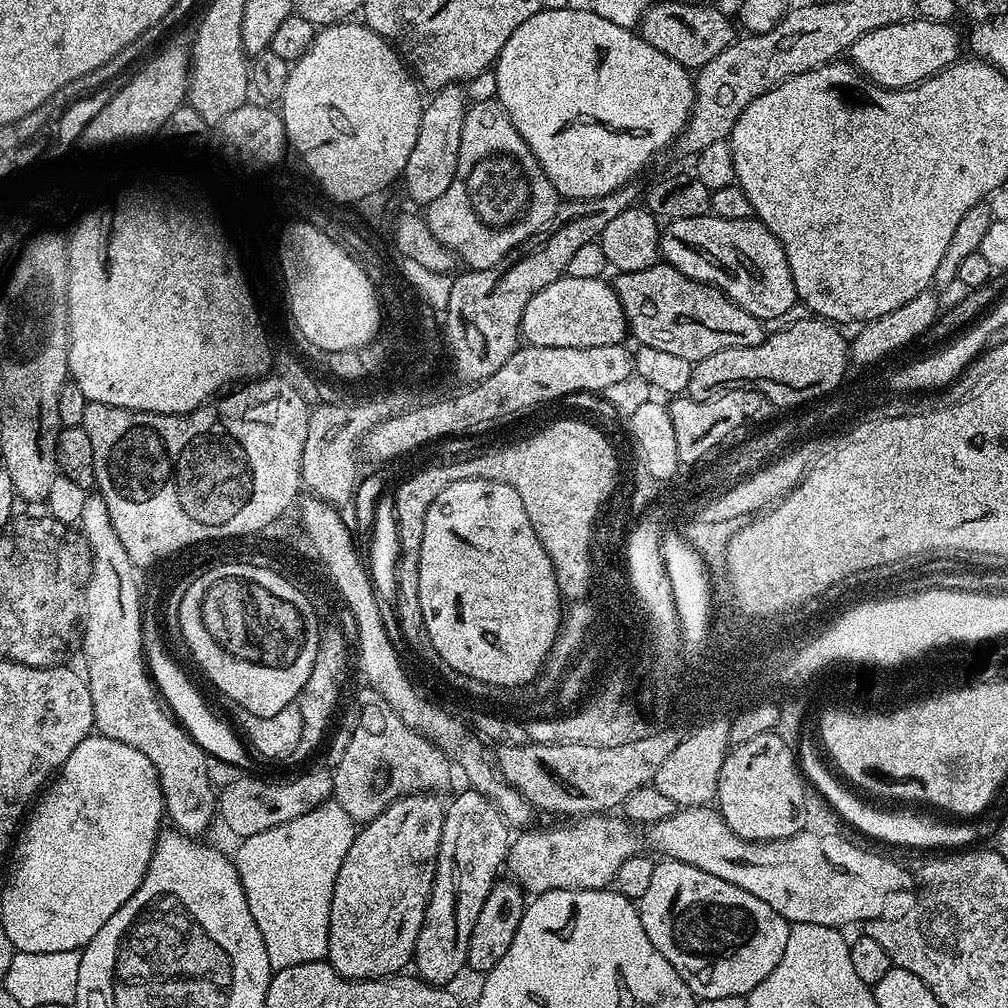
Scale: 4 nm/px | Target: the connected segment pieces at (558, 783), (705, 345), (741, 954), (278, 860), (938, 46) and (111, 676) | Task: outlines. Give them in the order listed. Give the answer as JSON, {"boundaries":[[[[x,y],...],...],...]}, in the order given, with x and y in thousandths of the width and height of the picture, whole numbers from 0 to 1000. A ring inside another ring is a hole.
{"boundaries":[[[[642,727],[635,734],[604,742],[576,739],[495,739],[493,765],[501,775],[515,784],[531,803],[565,808],[592,809],[616,801],[622,788],[644,778],[663,745],[673,737],[672,727]]],[[[652,260],[641,268],[617,270],[610,276],[612,278],[609,278],[609,285],[619,305],[619,313],[623,316],[625,333],[632,337],[632,342],[661,347],[673,355],[689,359],[696,355],[704,355],[704,351],[712,347],[752,343],[760,332],[759,318],[748,315],[748,312],[736,308],[736,304],[727,300],[717,288],[709,286],[707,282],[697,282],[688,276],[681,276],[677,268],[664,262]]],[[[659,851],[651,856],[645,880],[641,882],[641,887],[637,887],[637,891],[633,895],[633,904],[637,919],[641,923],[641,931],[645,931],[645,935],[649,935],[653,946],[657,946],[657,950],[661,950],[661,954],[665,954],[665,958],[669,958],[669,962],[673,962],[673,970],[677,970],[677,974],[681,974],[683,981],[694,992],[728,990],[729,988],[741,989],[742,985],[748,982],[748,978],[752,978],[752,974],[756,974],[760,970],[760,966],[764,966],[764,962],[768,962],[768,958],[772,958],[772,950],[776,950],[776,942],[780,942],[780,931],[784,918],[781,913],[776,911],[776,907],[764,903],[764,899],[760,899],[760,895],[756,895],[756,891],[748,891],[748,887],[744,887],[724,875],[716,875],[716,871],[708,871],[708,867],[700,867],[700,863],[692,863],[692,859],[685,859],[676,853]]],[[[327,792],[312,804],[300,808],[300,812],[280,815],[280,819],[268,819],[268,823],[260,823],[260,827],[244,829],[237,834],[238,842],[232,848],[236,871],[240,875],[240,883],[244,883],[248,907],[252,907],[252,915],[256,923],[260,923],[260,935],[264,935],[264,946],[272,962],[324,949],[331,875],[335,871],[335,863],[339,863],[343,843],[347,843],[347,835],[351,835],[354,824],[354,814],[349,813],[347,808],[343,808],[343,804],[339,804],[339,800]]],[[[906,18],[855,34],[843,49],[843,60],[854,75],[876,87],[903,87],[953,59],[954,36],[935,20]]],[[[88,490],[85,494],[85,502],[81,505],[77,528],[81,536],[87,540],[91,551],[91,568],[88,571],[87,580],[84,581],[81,646],[90,695],[93,697],[94,725],[98,729],[122,736],[125,740],[130,740],[133,744],[144,748],[158,768],[164,807],[168,814],[173,815],[172,820],[184,829],[199,830],[199,826],[204,824],[209,817],[210,812],[213,813],[216,804],[216,792],[213,781],[210,782],[206,762],[208,754],[199,740],[166,705],[148,670],[141,635],[141,583],[139,579],[135,580],[137,567],[131,559],[129,550],[125,550],[125,542],[121,542],[117,530],[113,530],[113,522],[109,518],[109,506],[105,506],[105,498],[99,491]]]]}

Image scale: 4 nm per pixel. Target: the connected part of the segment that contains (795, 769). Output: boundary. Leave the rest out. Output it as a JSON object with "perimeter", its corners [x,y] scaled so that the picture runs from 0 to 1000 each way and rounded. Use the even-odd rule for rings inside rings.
{"perimeter":[[[770,724],[756,726],[742,736],[731,738],[716,756],[709,791],[712,805],[724,823],[728,823],[728,827],[732,827],[737,833],[775,833],[799,824],[802,790],[798,787],[798,774],[794,771],[794,762],[790,759],[790,750],[786,747],[785,740],[773,728]]]}

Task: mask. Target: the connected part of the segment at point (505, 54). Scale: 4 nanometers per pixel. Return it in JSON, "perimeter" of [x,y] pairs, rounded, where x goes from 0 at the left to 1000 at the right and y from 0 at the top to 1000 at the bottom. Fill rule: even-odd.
{"perimeter":[[[570,6],[537,8],[534,14],[522,18],[522,22],[518,22],[518,26],[514,26],[514,30],[510,30],[510,34],[506,34],[506,38],[502,38],[502,46],[498,46],[496,57],[490,64],[494,81],[492,98],[496,100],[502,113],[506,113],[506,121],[510,121],[510,129],[514,129],[514,133],[518,133],[522,145],[526,145],[526,149],[532,154],[536,164],[540,166],[540,171],[552,186],[553,195],[563,200],[597,196],[621,183],[628,182],[632,178],[630,175],[662,143],[663,146],[670,144],[672,135],[683,124],[683,118],[687,115],[687,106],[690,100],[688,75],[684,68],[669,62],[669,58],[661,58],[661,54],[657,54],[657,50],[649,50],[649,46],[645,46],[645,42],[637,39],[628,29],[609,26],[609,22],[605,22],[605,18],[597,18],[582,7],[579,8],[570,8]]]}

